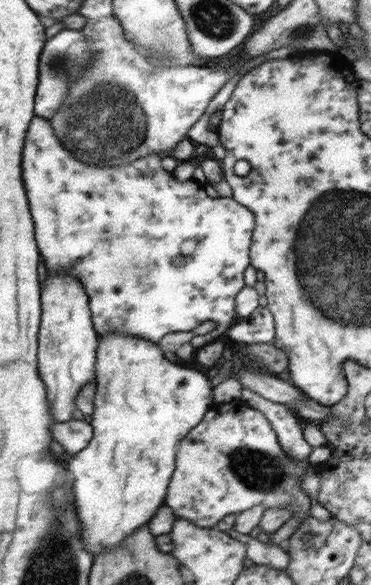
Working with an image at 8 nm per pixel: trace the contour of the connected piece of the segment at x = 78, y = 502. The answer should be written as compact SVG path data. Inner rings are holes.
M114 332L98 335L95 383L93 438L84 450L65 460L73 482L73 506L80 520L80 536L93 558L104 550L118 548L136 528L149 524L151 517L165 503L168 484L175 472L179 443L214 405L213 387L202 369L168 361L159 344L136 336Z

